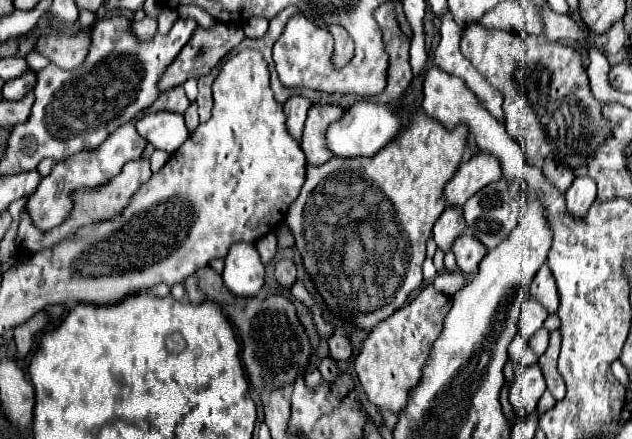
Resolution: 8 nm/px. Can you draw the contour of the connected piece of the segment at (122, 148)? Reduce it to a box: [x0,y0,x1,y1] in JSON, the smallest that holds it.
[26,119,146,233]

